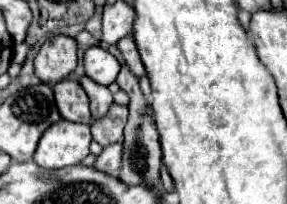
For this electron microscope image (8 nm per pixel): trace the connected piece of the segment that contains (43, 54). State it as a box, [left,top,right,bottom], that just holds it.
[34,36,76,84]

